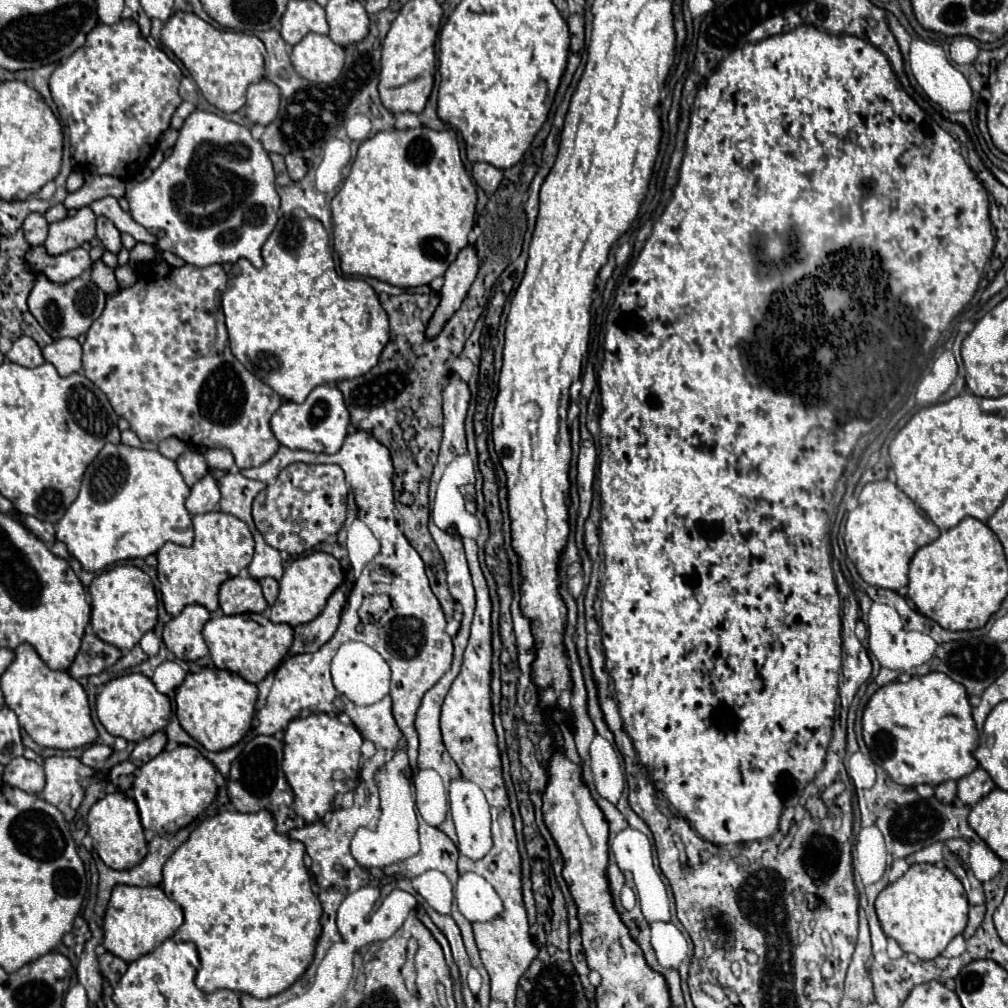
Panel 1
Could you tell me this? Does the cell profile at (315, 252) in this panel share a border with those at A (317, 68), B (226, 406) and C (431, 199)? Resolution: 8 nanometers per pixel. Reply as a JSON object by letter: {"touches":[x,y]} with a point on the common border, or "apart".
{"A":"apart","B":{"touches":[251,371]},"C":{"touches":[331,246]}}

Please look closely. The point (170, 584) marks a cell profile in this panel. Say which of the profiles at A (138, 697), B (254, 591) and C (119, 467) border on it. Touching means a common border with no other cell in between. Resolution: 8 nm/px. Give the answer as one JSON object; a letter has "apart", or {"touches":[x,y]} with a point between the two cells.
{"A":"apart","B":{"touches":[219,588]},"C":{"touches":[178,543]}}

